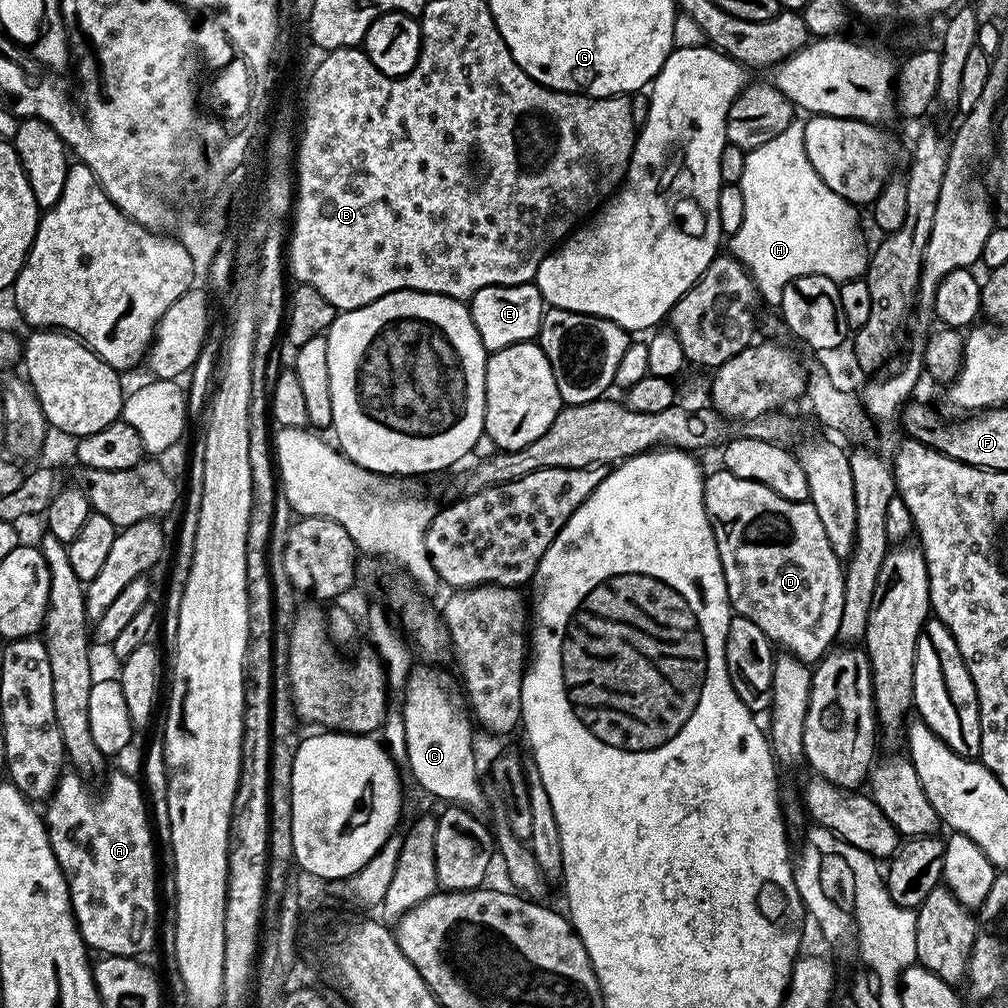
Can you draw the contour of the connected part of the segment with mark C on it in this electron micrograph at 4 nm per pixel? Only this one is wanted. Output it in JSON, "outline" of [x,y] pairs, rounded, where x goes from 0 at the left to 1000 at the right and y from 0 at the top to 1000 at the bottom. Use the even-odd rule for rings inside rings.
{"outline":[[[421,657],[410,660],[408,670],[402,676],[401,702],[398,701],[397,704],[400,719],[403,722],[402,757],[405,757],[410,772],[421,785],[433,792],[444,794],[440,796],[463,802],[472,810],[481,811],[485,807],[486,797],[482,793],[479,777],[474,776],[474,760],[468,734],[468,722],[463,712],[448,696],[448,692],[438,675],[433,671],[426,671],[429,667],[428,663],[430,663],[428,660]]]}

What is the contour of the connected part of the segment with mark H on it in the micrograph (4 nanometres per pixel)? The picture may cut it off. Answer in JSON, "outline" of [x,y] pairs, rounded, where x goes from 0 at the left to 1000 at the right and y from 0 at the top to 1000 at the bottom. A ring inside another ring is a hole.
{"outline":[[[787,117],[776,133],[764,137],[764,141],[756,141],[756,145],[741,152],[740,169],[736,169],[733,186],[739,200],[739,211],[731,230],[724,234],[724,250],[745,272],[759,303],[773,304],[776,288],[788,276],[796,276],[796,272],[815,272],[824,278],[836,280],[852,278],[860,271],[863,250],[857,247],[857,238],[853,235],[850,203],[827,192],[827,188],[823,188],[823,185],[812,177],[812,169],[804,165],[804,157],[800,157],[797,118]]]}

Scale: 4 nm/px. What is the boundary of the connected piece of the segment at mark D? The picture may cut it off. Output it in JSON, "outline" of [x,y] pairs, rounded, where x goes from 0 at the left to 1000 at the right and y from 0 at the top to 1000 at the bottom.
{"outline":[[[721,466],[714,468],[703,467],[698,474],[698,501],[702,517],[708,530],[708,538],[712,542],[712,554],[716,558],[716,569],[720,573],[720,585],[722,586],[722,597],[726,600],[726,606],[736,613],[744,613],[755,623],[756,629],[765,635],[767,640],[774,639],[783,651],[791,651],[794,656],[803,661],[809,660],[821,650],[823,644],[830,638],[833,630],[833,618],[835,617],[835,601],[837,600],[837,564],[834,553],[827,550],[823,542],[823,534],[819,534],[819,526],[815,522],[815,514],[812,514],[812,506],[802,496],[781,496],[776,494],[768,486],[756,482],[747,476],[732,474],[732,470],[724,470]]]}

